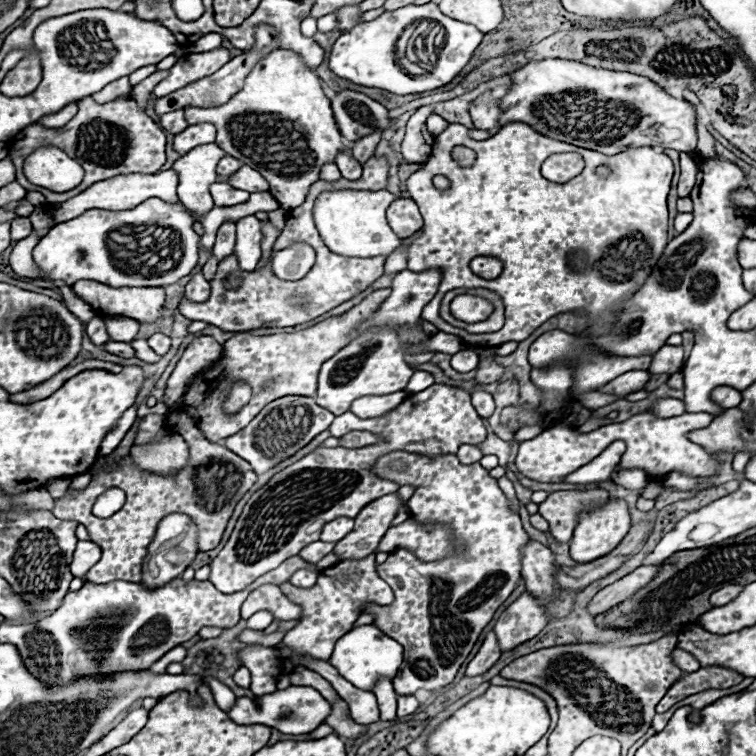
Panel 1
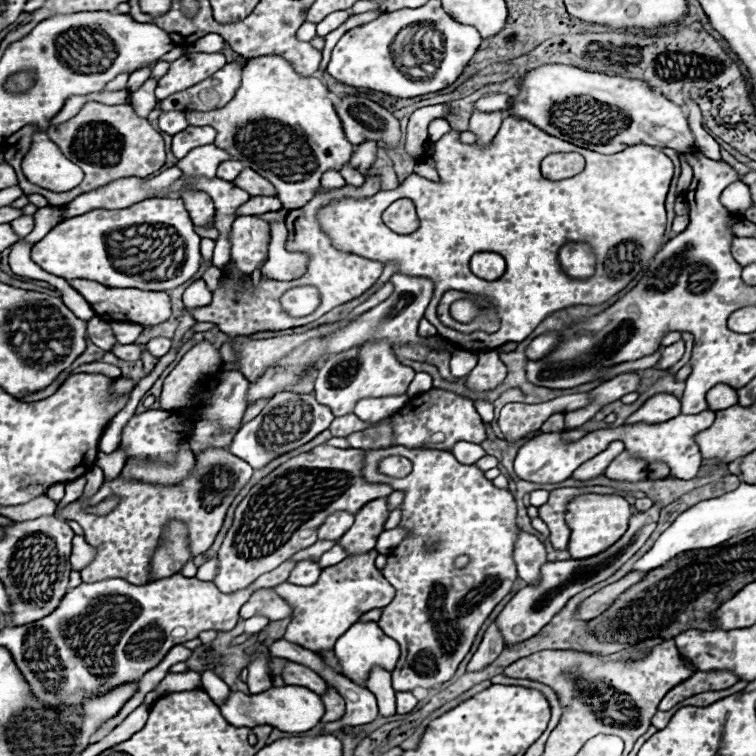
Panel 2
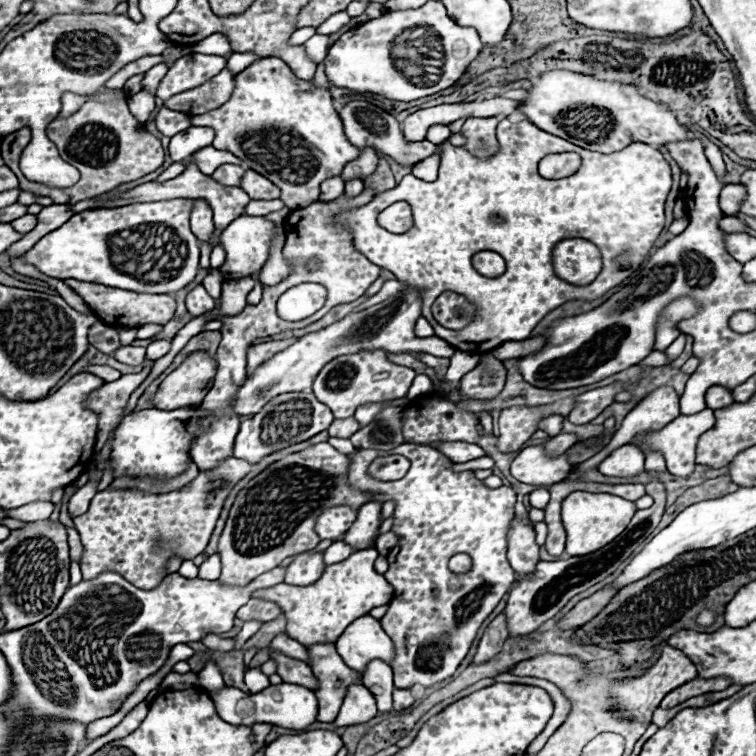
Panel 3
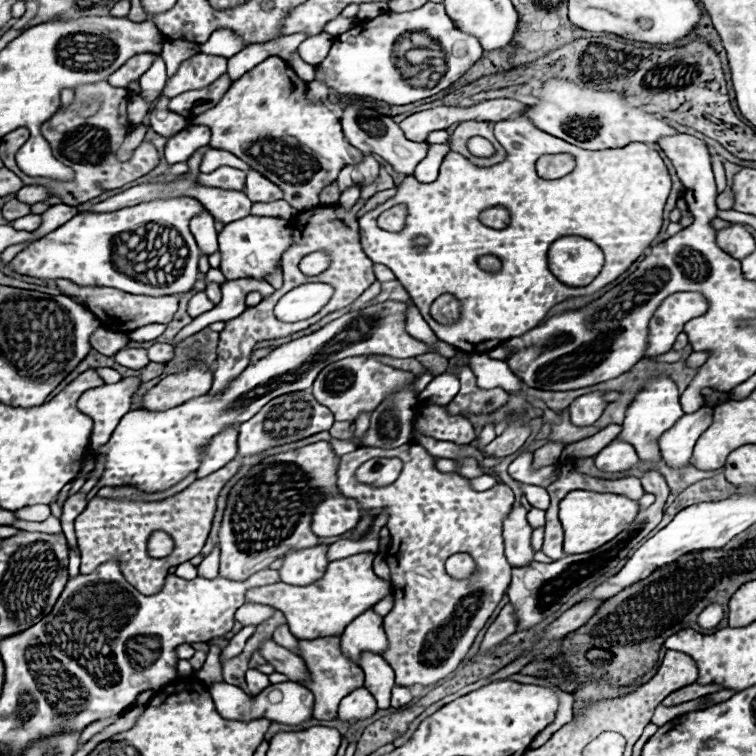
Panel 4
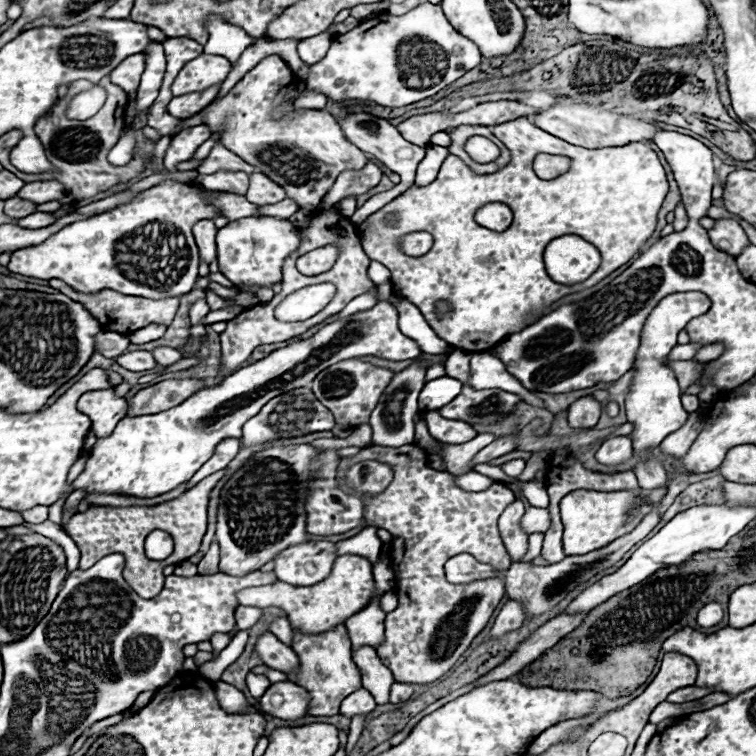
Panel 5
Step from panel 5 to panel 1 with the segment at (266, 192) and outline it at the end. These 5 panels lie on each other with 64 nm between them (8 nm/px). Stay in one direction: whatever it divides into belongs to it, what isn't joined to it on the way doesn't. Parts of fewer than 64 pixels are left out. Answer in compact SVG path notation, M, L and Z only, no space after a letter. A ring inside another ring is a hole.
M242 166L234 176L228 178L228 184L232 184L234 188L240 188L240 190L246 190L250 194L270 192L268 182L258 172L254 172L250 166Z

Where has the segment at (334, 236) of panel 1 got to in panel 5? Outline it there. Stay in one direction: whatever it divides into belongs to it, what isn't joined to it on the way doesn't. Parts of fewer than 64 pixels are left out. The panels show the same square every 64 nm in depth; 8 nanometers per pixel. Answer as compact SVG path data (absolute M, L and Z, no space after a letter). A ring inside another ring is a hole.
M518 118L494 126L494 136L500 138L512 154L512 160L506 168L494 174L476 176L458 156L448 156L432 184L422 188L414 188L414 186L408 188L404 194L400 194L398 198L382 206L378 212L368 216L360 226L364 252L368 254L370 260L384 264L390 270L390 274L394 274L396 294L418 306L424 318L428 320L428 324L442 340L446 340L450 346L464 348L468 352L486 352L494 348L506 336L524 330L528 326L526 324L528 316L542 314L550 304L554 304L562 296L590 288L598 280L608 276L612 270L626 264L636 252L640 252L640 246L652 236L656 228L656 214L668 192L666 172L656 152L642 142L630 142L624 146L610 146L610 148L570 146L568 142L530 124L528 118ZM536 152L550 152L556 156L570 158L568 172L552 180L538 180L536 174L532 172L532 160ZM488 202L504 202L506 206L510 206L514 220L506 232L492 232L474 224L474 212ZM388 214L394 214L396 218L394 224L386 222ZM420 230L426 230L434 236L432 250L418 258L402 254L396 248L394 240L404 234L420 232ZM562 234L578 234L598 248L602 262L588 280L578 284L558 284L550 280L550 276L546 274L542 262L544 248L550 240ZM438 300L446 300L450 304L446 320L438 320L436 316Z

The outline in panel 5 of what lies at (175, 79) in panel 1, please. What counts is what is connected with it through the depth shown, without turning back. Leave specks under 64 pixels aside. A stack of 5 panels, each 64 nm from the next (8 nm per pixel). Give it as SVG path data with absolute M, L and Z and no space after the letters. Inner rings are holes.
M198 56L190 60L180 74L176 76L172 84L174 96L184 96L192 92L204 92L212 86L218 86L226 80L228 72L232 70L232 64L222 56Z

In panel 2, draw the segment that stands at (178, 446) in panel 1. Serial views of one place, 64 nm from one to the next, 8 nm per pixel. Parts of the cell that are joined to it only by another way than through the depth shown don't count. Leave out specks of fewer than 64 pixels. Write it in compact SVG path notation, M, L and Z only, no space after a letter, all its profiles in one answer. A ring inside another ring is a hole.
M188 442L182 444L180 452L178 452L178 460L172 466L166 464L136 464L136 462L128 462L122 468L120 478L124 480L138 480L144 484L178 484L182 480L186 480L190 476L190 472L194 470L194 456L190 452Z

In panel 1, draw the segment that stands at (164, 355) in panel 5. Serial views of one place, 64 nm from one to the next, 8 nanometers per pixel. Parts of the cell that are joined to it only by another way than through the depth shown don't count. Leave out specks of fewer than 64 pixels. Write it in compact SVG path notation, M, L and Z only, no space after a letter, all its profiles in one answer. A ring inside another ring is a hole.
M154 334L154 336L150 336L148 338L148 344L160 356L164 356L170 350L170 338L166 334Z

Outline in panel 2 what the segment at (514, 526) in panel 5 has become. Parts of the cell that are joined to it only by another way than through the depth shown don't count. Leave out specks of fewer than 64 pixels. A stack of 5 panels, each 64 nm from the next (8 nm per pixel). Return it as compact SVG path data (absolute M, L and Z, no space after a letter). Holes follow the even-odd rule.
M520 530L518 538L514 540L514 564L518 576L526 584L532 584L534 580L538 580L538 572L544 562L548 562L544 544L536 536Z

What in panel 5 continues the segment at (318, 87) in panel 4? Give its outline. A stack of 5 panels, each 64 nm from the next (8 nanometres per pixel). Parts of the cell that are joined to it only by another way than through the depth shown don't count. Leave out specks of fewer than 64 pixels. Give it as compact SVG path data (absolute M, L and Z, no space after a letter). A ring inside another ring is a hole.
M305 92L295 100L294 106L297 108L323 109L327 101L328 99L324 94Z

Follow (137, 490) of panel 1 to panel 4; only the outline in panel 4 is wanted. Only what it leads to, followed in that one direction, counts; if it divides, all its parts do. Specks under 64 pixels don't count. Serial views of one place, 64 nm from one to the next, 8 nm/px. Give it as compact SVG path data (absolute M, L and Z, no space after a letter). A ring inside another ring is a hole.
M232 460L230 464L226 464L226 468L220 468L218 472L192 482L184 492L162 502L116 502L92 498L86 510L74 520L74 532L82 554L80 572L92 572L94 568L98 568L98 564L102 564L102 560L114 556L120 560L124 578L138 592L142 592L144 596L156 594L164 586L164 578L170 566L178 566L200 554L210 532L218 492L238 472L238 468L240 462ZM156 530L168 532L174 540L174 552L164 560L154 560L146 554L146 540Z

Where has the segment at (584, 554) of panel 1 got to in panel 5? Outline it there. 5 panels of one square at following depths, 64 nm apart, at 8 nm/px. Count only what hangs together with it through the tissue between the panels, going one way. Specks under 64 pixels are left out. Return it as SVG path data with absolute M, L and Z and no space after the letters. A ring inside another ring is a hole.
M576 490L568 492L560 502L560 514L564 522L564 552L566 556L582 556L592 550L604 548L620 536L632 532L640 520L650 514L654 504L636 500L632 492L598 492L598 490Z

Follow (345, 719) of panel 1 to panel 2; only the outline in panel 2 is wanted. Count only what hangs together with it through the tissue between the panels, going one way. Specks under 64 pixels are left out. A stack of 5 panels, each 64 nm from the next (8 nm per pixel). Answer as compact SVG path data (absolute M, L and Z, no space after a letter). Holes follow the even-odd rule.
M328 684L328 690L322 694L322 702L324 702L324 716L322 716L322 722L334 722L334 720L340 720L342 718L342 712L344 712L344 698L336 692L336 688L332 688Z

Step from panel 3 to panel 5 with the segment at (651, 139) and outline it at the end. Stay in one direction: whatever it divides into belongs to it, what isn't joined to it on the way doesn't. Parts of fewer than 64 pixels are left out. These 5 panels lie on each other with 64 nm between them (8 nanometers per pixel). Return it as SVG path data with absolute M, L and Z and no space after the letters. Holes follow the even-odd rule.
M570 100L558 102L550 110L532 116L532 122L542 130L552 132L556 138L562 138L568 144L584 146L584 148L604 148L604 146L622 146L628 142L646 142L646 140L650 140L650 136L654 132L660 130L654 124L648 124L644 120L620 116L620 114L614 114L608 110L600 110L596 106L586 106L586 104L578 106Z

